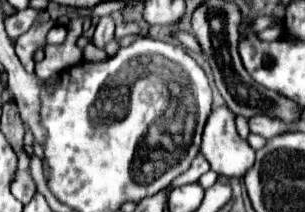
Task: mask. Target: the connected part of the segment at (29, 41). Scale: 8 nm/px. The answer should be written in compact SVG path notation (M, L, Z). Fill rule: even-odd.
M54 20L48 22L38 22L34 24L26 34L22 34L16 42L16 54L22 62L22 66L26 68L26 72L34 72L34 52L42 46L42 42L46 42L46 34L48 30L54 26Z

